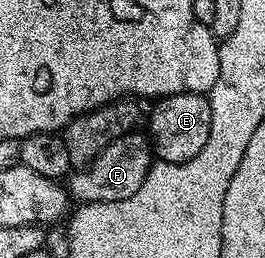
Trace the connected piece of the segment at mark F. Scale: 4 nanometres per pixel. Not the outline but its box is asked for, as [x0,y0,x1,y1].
[65,135,153,204]

